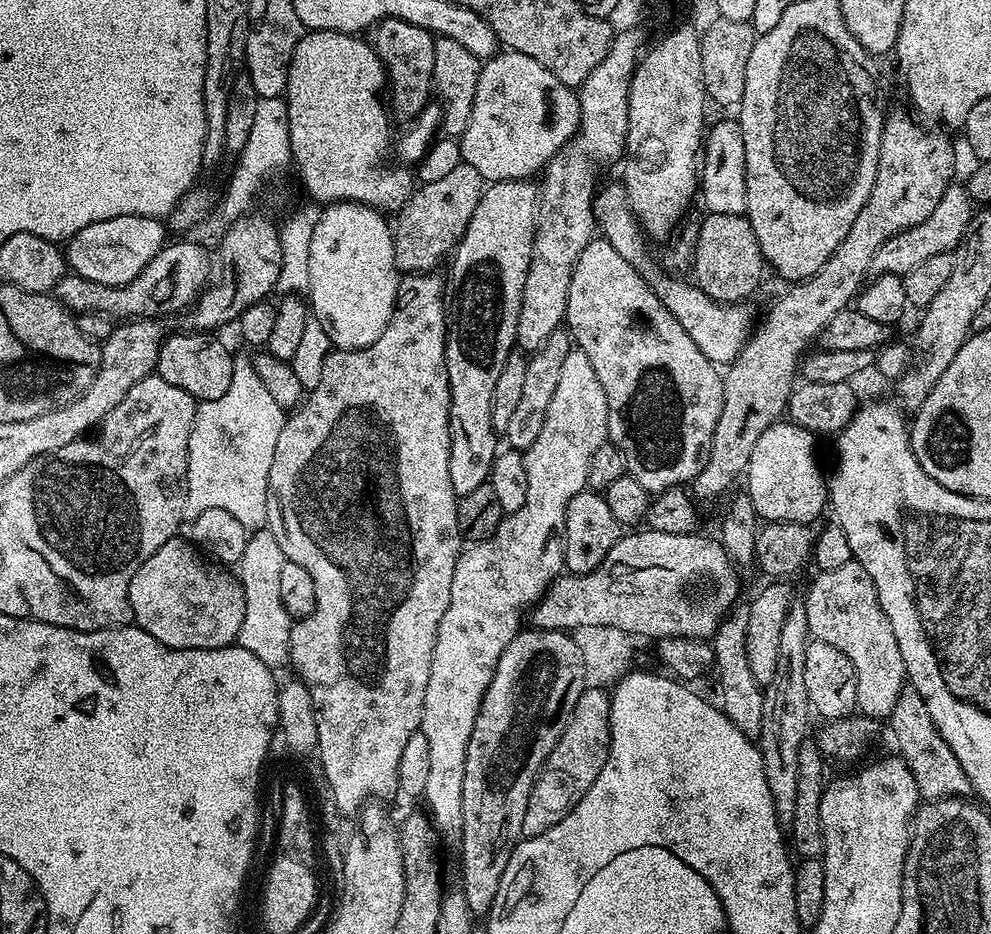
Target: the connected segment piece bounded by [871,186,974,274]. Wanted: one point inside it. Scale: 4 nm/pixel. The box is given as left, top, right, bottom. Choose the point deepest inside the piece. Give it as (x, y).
(942, 232)

